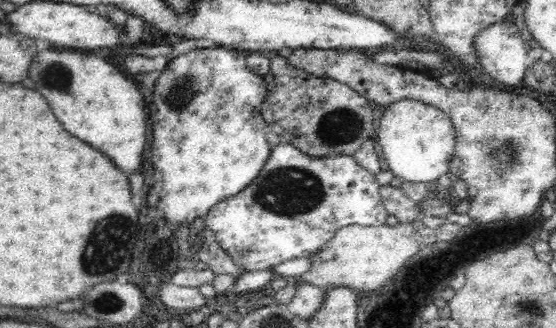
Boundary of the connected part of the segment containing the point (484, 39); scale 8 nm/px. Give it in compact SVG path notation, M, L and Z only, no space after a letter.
M504 19L478 32L473 41L474 53L477 53L477 58L481 61L486 79L508 89L520 85L526 66L530 65L530 58L526 55L526 43L518 30L516 24Z

